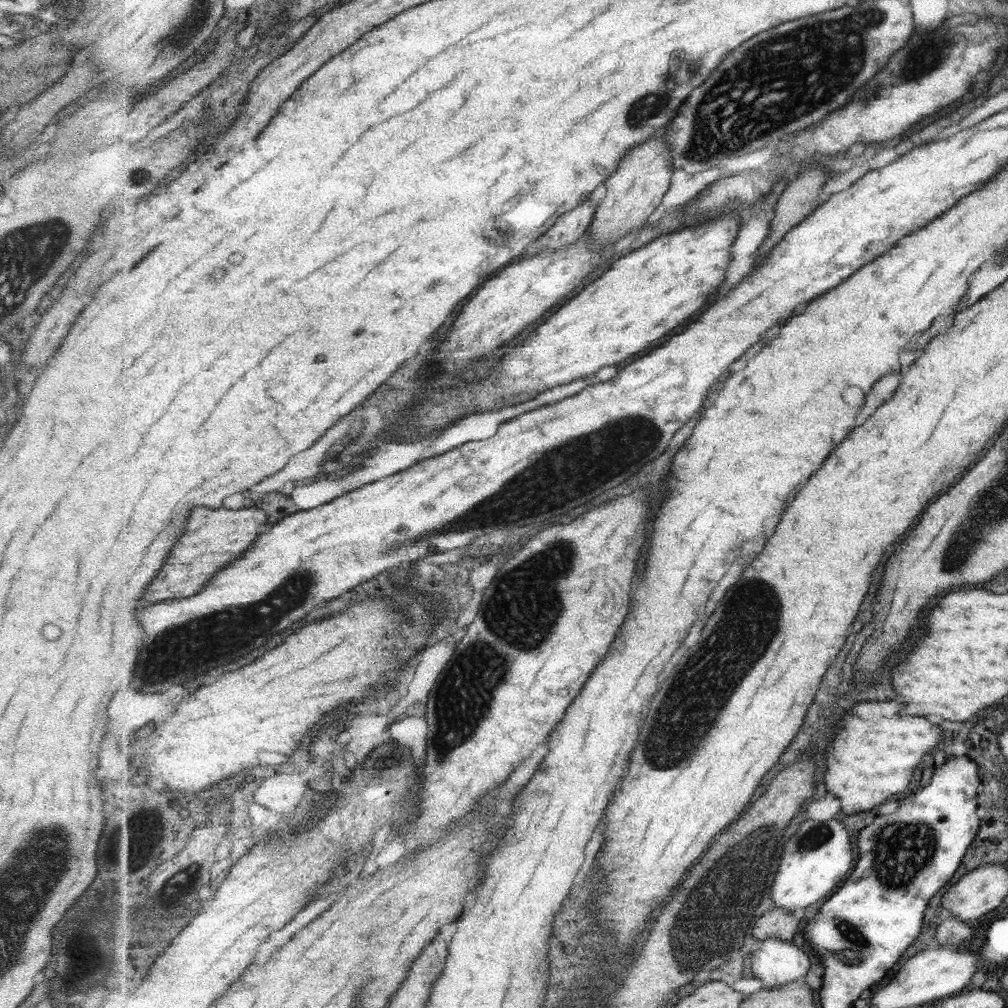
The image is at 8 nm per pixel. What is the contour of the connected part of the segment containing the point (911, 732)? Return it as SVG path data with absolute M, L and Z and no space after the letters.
M861 702L851 712L845 714L845 726L841 728L839 734L835 734L835 740L829 744L829 752L827 752L829 772L825 776L827 788L829 788L829 792L835 792L841 798L843 813L867 812L867 810L887 802L893 794L905 792L911 786L911 776L923 764L923 758L927 754L931 754L941 740L943 740L943 730L927 718L905 714L905 704Z

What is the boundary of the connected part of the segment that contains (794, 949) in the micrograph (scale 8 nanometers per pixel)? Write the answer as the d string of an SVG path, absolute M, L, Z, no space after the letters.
M777 938L763 940L762 946L757 951L752 952L751 962L753 976L761 980L763 989L802 980L813 964L809 954L805 954L797 944Z

